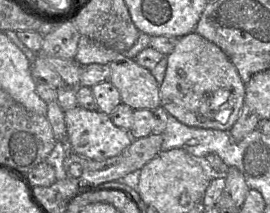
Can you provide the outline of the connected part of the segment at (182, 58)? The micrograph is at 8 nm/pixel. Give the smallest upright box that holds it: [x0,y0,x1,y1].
[159,31,245,131]

